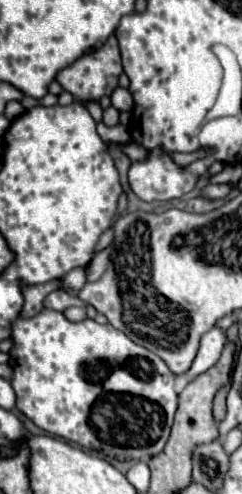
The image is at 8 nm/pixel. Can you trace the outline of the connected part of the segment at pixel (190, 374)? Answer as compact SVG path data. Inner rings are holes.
M212 327L208 333L204 333L202 339L200 339L200 347L198 347L196 359L194 359L192 367L184 373L184 377L186 379L194 379L196 375L208 371L220 359L224 343L226 343L226 335L218 327Z

